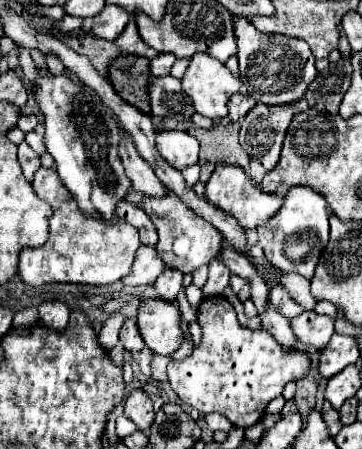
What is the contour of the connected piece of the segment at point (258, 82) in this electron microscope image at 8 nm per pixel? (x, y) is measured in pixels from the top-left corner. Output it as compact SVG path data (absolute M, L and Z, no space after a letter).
M235 18L235 36L237 36L237 58L241 82L247 88L247 94L263 104L293 104L305 98L309 82L317 76L315 58L309 50L309 44L299 38L287 38L281 34L263 34L247 18Z

